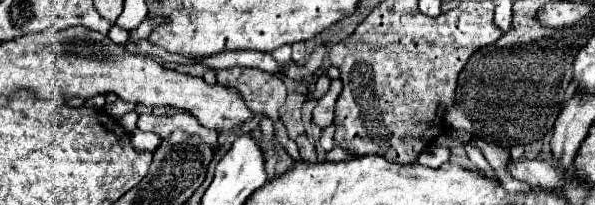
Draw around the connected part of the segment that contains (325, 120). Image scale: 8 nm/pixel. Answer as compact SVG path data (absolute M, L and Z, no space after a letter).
M335 79L335 81L331 81L329 91L317 101L317 105L313 109L313 123L317 127L325 129L325 127L329 127L333 123L333 117L335 117L333 107L335 107L335 101L337 101L339 93L341 93L341 81Z

